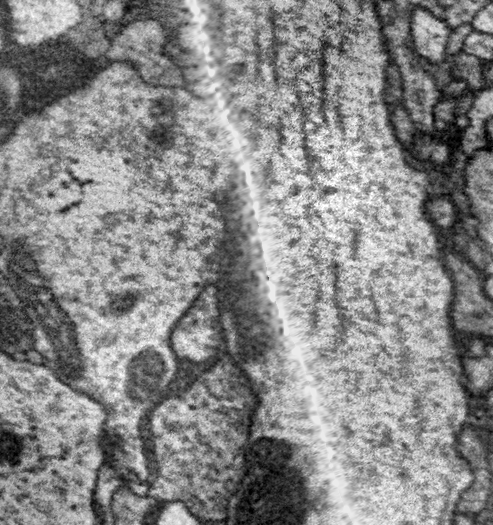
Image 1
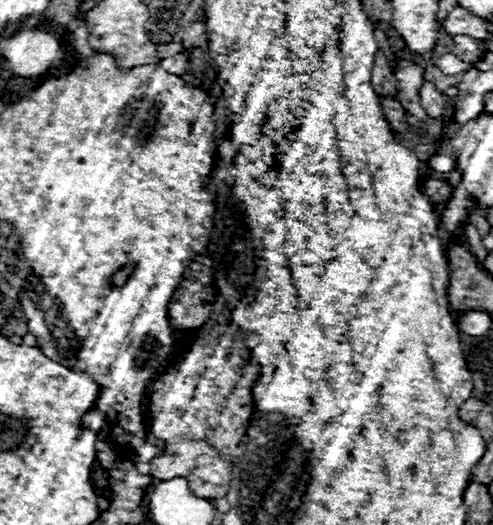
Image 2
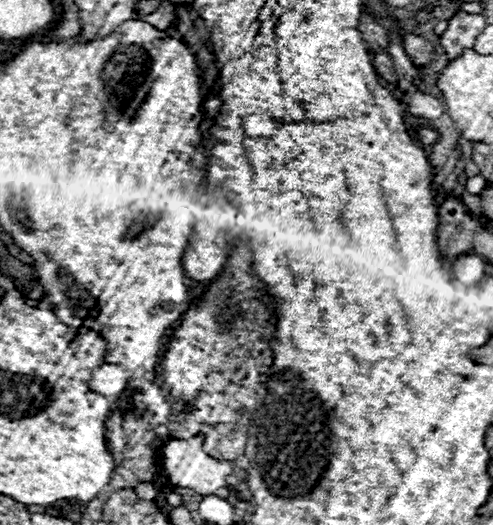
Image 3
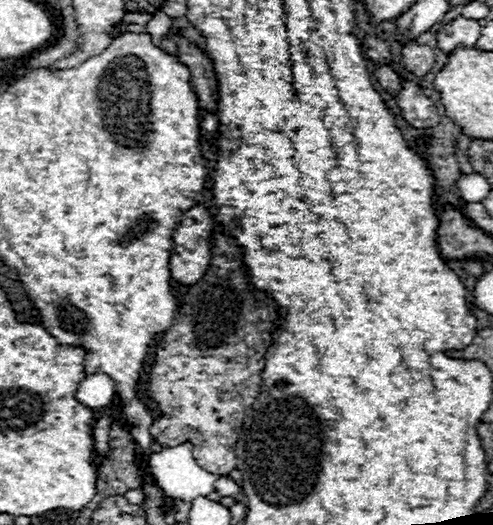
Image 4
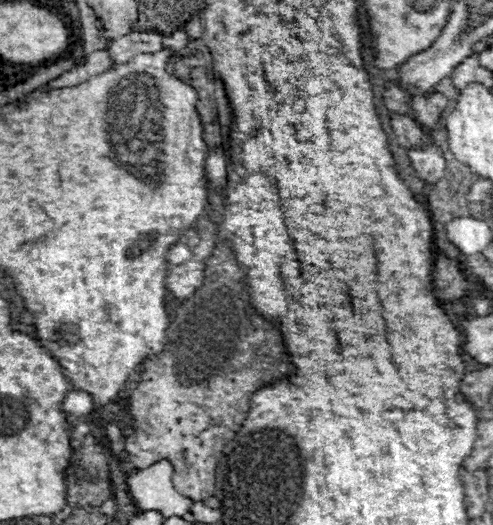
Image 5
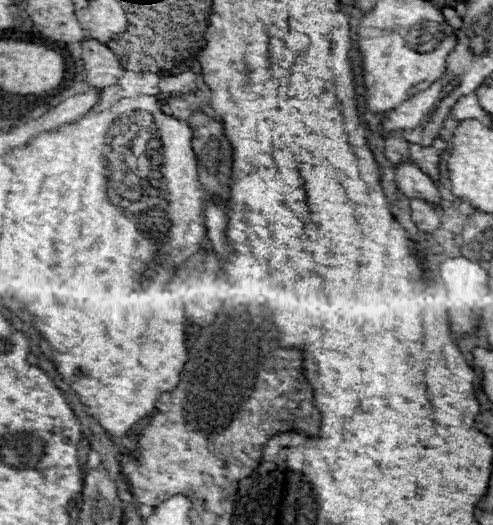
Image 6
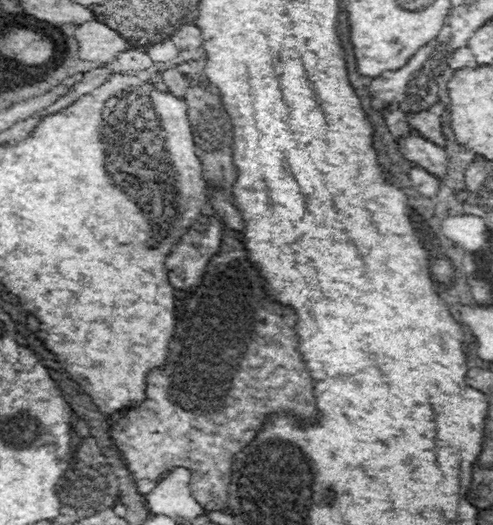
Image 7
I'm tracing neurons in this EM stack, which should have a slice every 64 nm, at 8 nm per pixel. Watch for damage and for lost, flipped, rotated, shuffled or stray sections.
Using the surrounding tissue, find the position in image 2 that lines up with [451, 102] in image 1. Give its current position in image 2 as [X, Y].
[437, 80]

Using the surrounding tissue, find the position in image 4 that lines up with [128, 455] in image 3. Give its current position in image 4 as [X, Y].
[118, 465]

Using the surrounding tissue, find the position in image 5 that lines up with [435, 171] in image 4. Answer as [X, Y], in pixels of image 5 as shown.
[436, 214]

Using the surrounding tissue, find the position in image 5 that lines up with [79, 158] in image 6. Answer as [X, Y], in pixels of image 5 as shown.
[81, 123]

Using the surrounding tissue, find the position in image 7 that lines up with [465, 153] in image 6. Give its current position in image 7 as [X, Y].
[462, 109]

